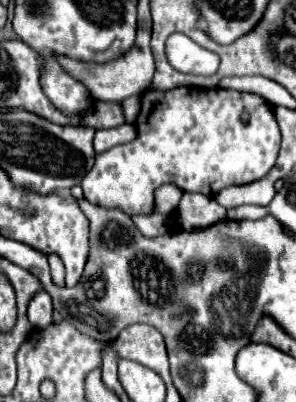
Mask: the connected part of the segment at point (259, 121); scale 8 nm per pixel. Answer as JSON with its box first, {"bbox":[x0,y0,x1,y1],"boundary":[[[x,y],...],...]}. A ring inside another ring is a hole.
{"bbox":[82,87,280,217],"boundary":[[[176,87],[170,91],[154,91],[154,105],[150,107],[150,89],[142,93],[140,113],[136,119],[136,139],[101,154],[96,154],[94,167],[82,179],[84,197],[104,209],[120,209],[128,217],[154,213],[154,191],[160,185],[172,183],[186,193],[202,193],[214,197],[218,191],[230,185],[246,185],[264,177],[276,161],[280,149],[280,131],[274,121],[270,105],[252,93],[238,93],[228,89],[192,89]],[[242,113],[248,113],[248,121],[242,121]]]}

